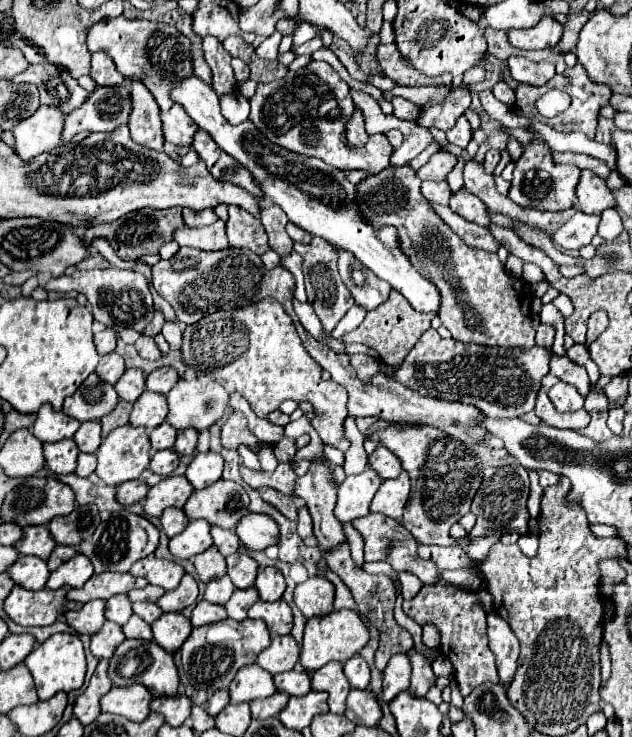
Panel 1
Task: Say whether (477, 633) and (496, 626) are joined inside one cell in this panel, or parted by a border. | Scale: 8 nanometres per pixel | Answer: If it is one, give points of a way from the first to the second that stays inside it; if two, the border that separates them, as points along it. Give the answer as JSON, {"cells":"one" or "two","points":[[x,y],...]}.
{"cells":"two","points":[[486,613],[488,645],[491,649],[491,652],[493,652],[496,658],[496,665],[499,673],[500,683]]}

